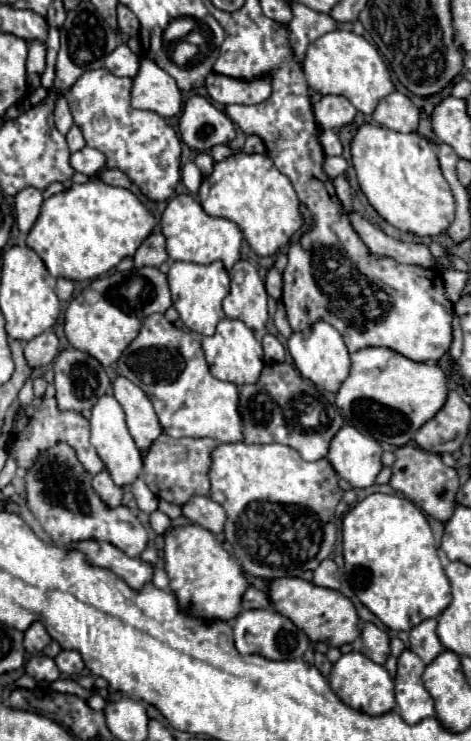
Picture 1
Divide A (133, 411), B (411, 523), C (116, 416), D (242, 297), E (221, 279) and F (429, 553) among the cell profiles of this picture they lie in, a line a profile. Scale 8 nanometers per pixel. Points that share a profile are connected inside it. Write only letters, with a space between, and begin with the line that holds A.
A
B F
C
D
E

